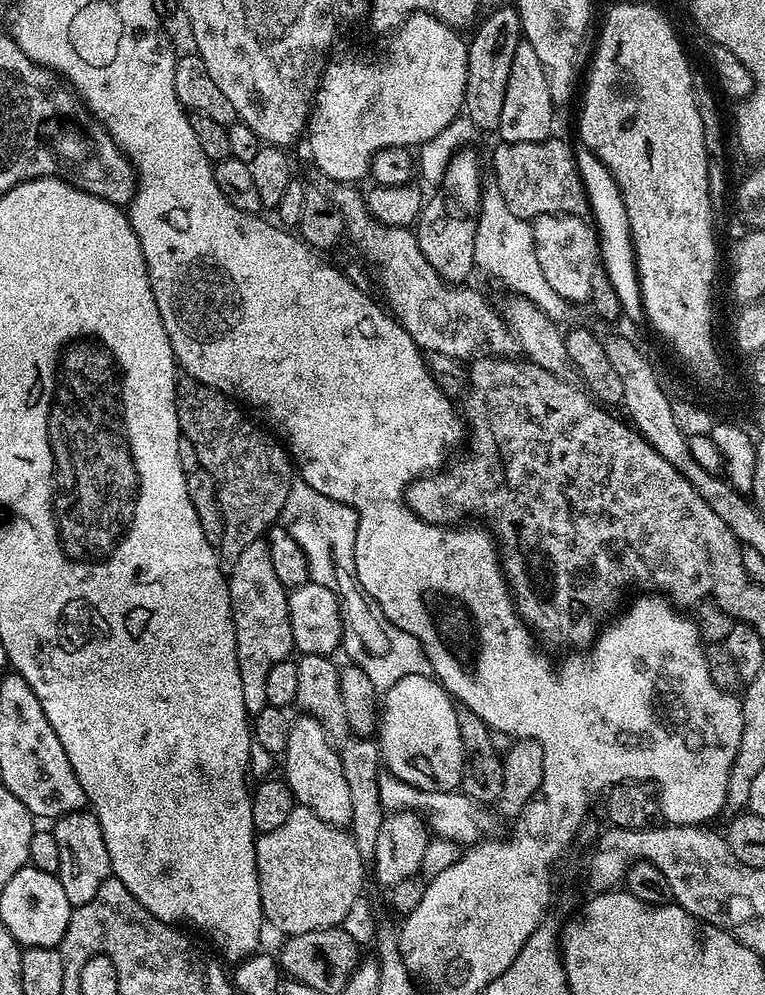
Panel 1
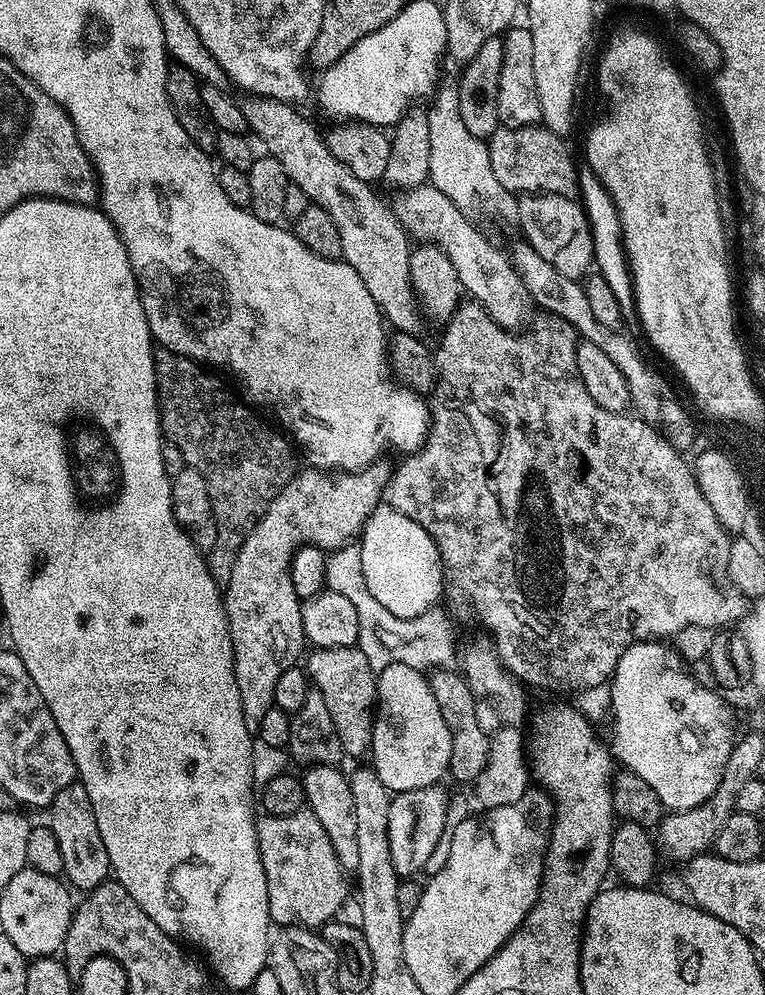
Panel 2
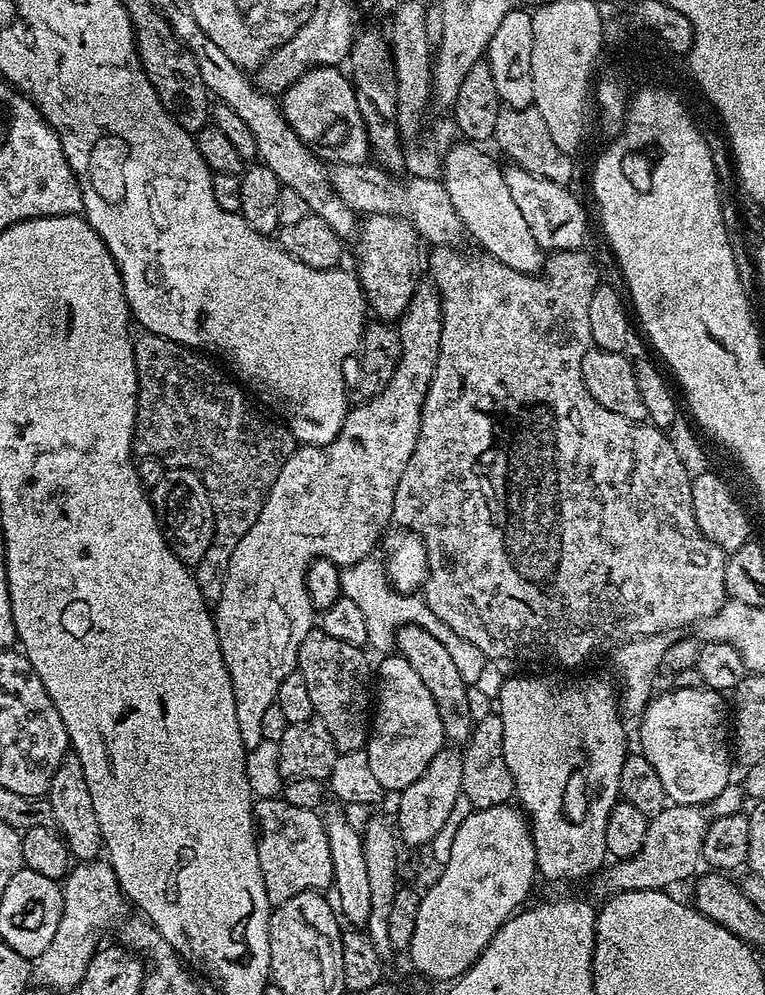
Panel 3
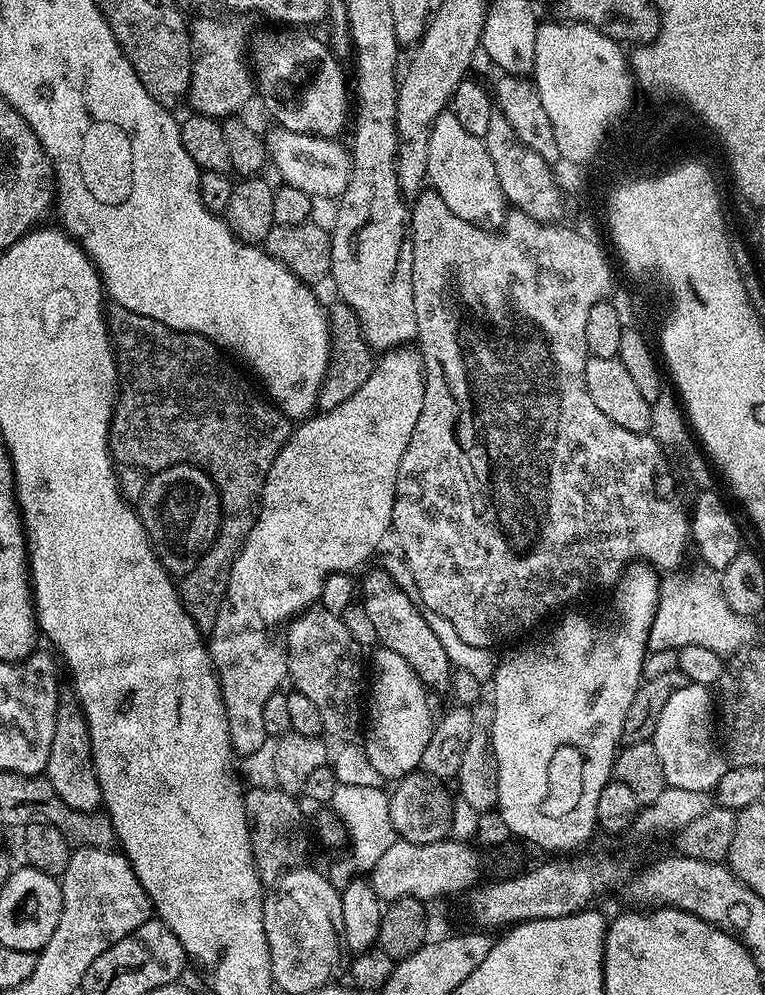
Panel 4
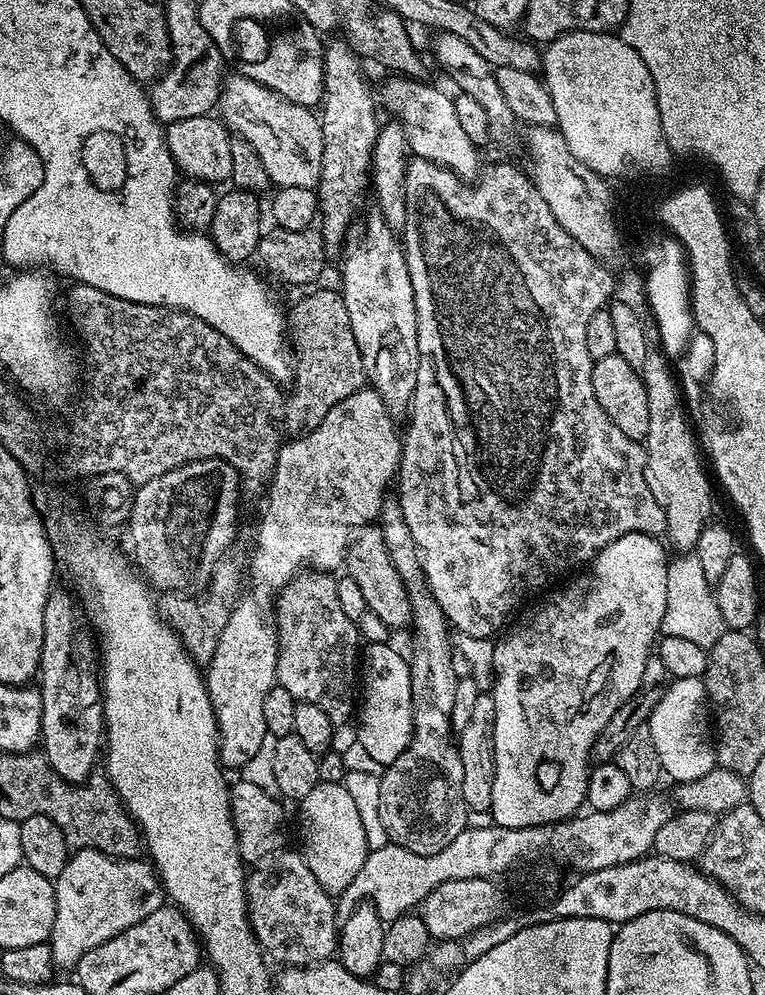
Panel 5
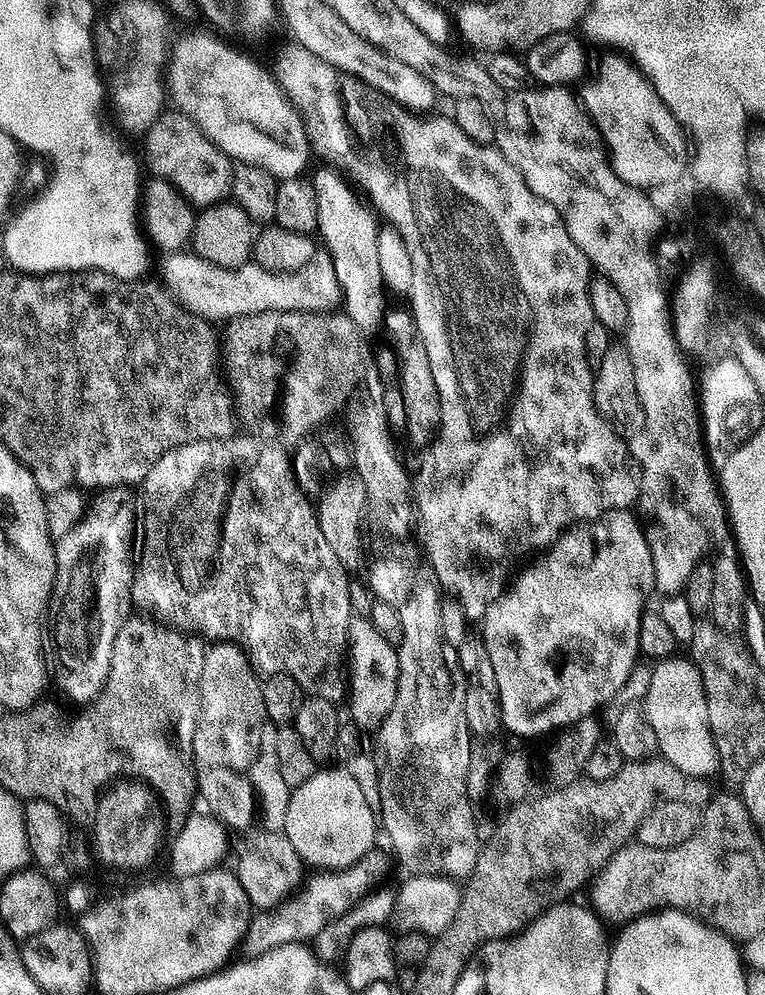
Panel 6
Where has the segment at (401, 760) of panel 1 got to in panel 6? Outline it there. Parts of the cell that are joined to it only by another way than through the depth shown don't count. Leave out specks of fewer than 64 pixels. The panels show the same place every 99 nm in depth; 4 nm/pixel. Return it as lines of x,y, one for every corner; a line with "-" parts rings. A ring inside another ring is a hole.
353,615
348,631
348,656
350,657
350,700
352,696
352,716
364,728
376,728
385,723
392,711
398,694
397,645
391,644
377,629
367,615

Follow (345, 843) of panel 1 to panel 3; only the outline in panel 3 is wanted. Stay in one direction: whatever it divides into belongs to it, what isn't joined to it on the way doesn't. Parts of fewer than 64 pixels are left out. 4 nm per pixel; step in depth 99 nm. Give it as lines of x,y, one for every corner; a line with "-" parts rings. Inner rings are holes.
282,798
257,799
252,806
252,818
258,833
256,849
269,905
286,902
294,894
320,892
331,885
330,842
317,809
302,810
302,806
290,806

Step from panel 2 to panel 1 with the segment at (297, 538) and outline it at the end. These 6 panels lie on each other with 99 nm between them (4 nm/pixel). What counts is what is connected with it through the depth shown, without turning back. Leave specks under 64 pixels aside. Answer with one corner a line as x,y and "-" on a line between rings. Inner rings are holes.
263,539
250,542
250,546
238,554
235,564
230,568
228,589
236,631
238,670
242,678
242,702
249,717
255,718
268,707
266,678
270,678
270,670
278,662
289,659
294,652
288,609
289,593
274,572
271,552

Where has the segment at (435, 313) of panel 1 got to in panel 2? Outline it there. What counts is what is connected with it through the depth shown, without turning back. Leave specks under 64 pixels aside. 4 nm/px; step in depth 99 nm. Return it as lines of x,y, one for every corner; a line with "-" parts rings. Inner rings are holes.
263,98
245,101
242,104
244,117
249,129
256,131
255,139
264,143
263,151
267,155
282,162
289,183
298,186
309,203
326,210
333,219
341,239
341,259
357,271
385,321
395,331
415,333
422,321
422,310
409,274
412,242
395,213
378,198
371,183
355,177
346,165
334,158
322,132
320,136
319,130
299,112
299,107

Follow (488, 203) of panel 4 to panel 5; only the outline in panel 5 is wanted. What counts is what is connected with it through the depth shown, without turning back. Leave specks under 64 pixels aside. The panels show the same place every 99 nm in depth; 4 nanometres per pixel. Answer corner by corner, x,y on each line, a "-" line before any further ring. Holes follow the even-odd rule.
392,78
388,88
379,89
378,100
388,112
393,112
395,119
403,124
408,135
409,149
417,157
432,161
451,169
460,179
475,179
480,172
479,147
470,141
467,133
459,124
455,113
454,98
444,91
430,85
419,84
416,78

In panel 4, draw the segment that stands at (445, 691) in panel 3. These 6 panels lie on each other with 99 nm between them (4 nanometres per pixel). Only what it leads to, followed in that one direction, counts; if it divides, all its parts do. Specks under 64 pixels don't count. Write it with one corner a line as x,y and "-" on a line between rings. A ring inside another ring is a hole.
377,568
365,578
362,586
360,584
360,598
379,643
394,650
394,654
402,654
406,662
410,662
414,674
418,674
425,688
433,693
446,691
452,684
454,667
413,597
402,591
387,571

